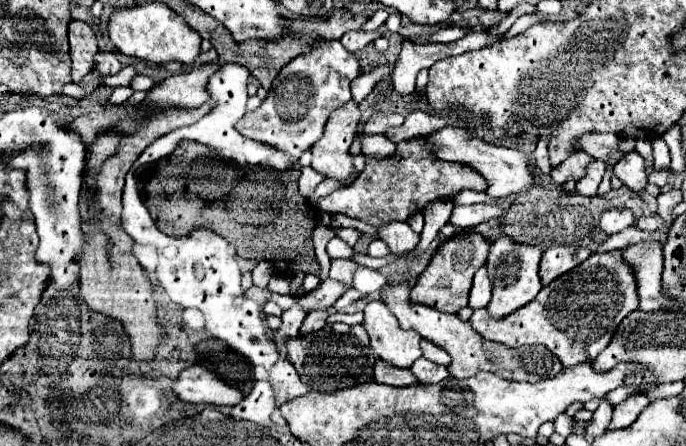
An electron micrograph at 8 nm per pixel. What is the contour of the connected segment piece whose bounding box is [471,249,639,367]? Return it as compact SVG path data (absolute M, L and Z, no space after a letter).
M623 249L593 253L587 261L543 287L533 301L519 307L511 315L495 319L487 307L475 309L471 315L473 329L489 341L507 347L545 345L565 367L575 367L599 355L611 341L617 325L639 307L637 279L633 267L625 261Z

